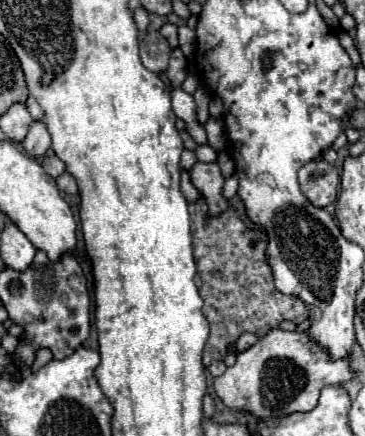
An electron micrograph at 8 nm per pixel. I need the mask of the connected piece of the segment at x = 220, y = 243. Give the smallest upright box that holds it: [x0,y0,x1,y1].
[190,196,310,366]

